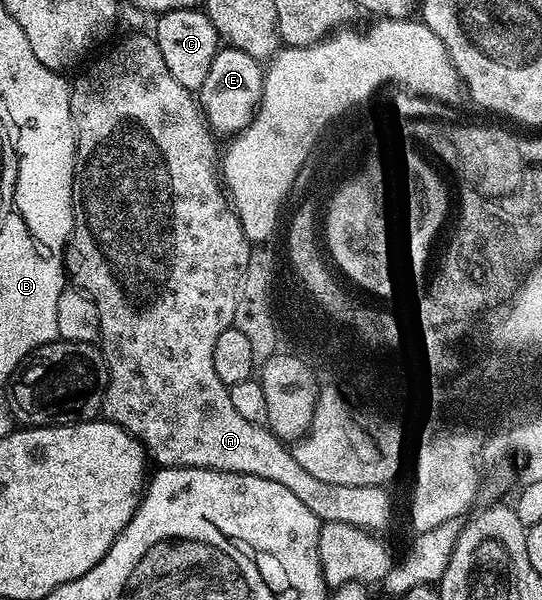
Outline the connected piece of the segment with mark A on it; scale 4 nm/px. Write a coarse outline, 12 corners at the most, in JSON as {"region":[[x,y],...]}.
{"region":[[152,33],[72,79],[68,277],[108,421],[161,468],[311,476],[215,376],[245,266],[213,138]]}

